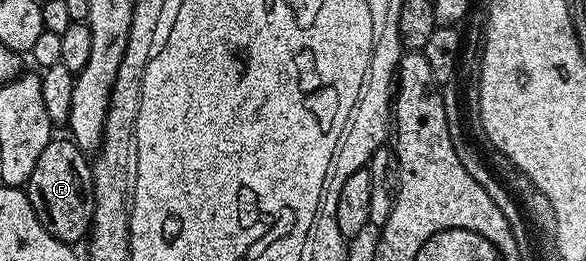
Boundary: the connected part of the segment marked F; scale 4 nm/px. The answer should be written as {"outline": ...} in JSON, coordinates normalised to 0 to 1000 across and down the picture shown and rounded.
{"outline":[[[90,533],[65,594],[58,670],[51,670],[44,736],[58,793],[58,824],[73,831],[157,831],[160,824],[160,716],[157,713],[157,640],[145,575],[135,571],[121,533]]]}

